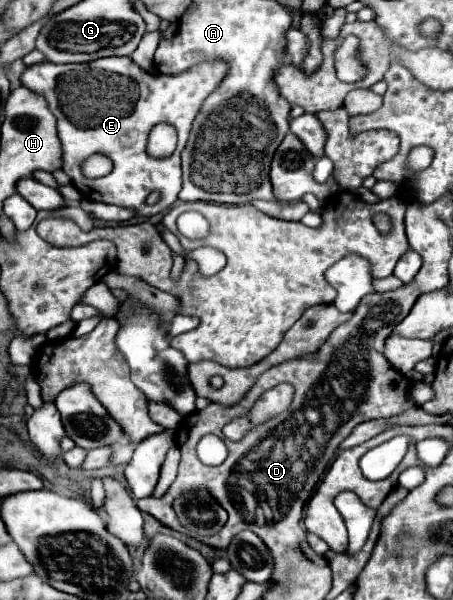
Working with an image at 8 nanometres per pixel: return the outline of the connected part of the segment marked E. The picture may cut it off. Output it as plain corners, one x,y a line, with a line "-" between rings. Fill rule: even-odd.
104,57
88,65
54,65
40,63
26,67
22,85
46,97
52,113
58,119
58,139
64,151
62,169
72,177
72,183
86,199
112,203
132,209
136,215
150,217
170,209
182,189
180,153
186,147
192,123
204,99
218,89
228,75
228,63
222,59
202,61
178,75
158,75
142,71
130,57
-
156,123
170,123
178,133
178,147
168,159
154,159
146,153
148,133
-
104,153
114,161
112,173
98,179
88,179
80,171
82,159
-
158,189
162,199
156,205
146,205
146,197

